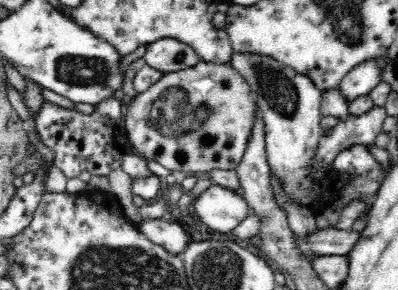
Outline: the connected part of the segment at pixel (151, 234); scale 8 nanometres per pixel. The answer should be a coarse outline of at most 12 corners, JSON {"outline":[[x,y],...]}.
{"outline":[[139,221],[136,226],[169,255],[185,251],[189,232],[178,221]]}

